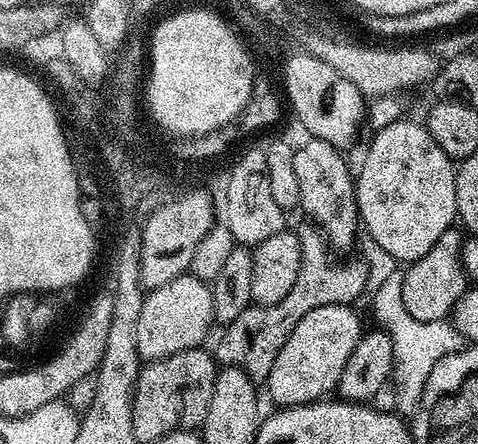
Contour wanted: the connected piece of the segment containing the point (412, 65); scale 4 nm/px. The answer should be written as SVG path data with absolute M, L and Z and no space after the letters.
M351 39L331 45L312 44L304 52L323 59L327 67L335 67L343 79L355 83L367 99L388 97L399 93L399 89L413 89L416 85L432 82L437 75L439 61L425 49L380 49L377 45L356 45Z

